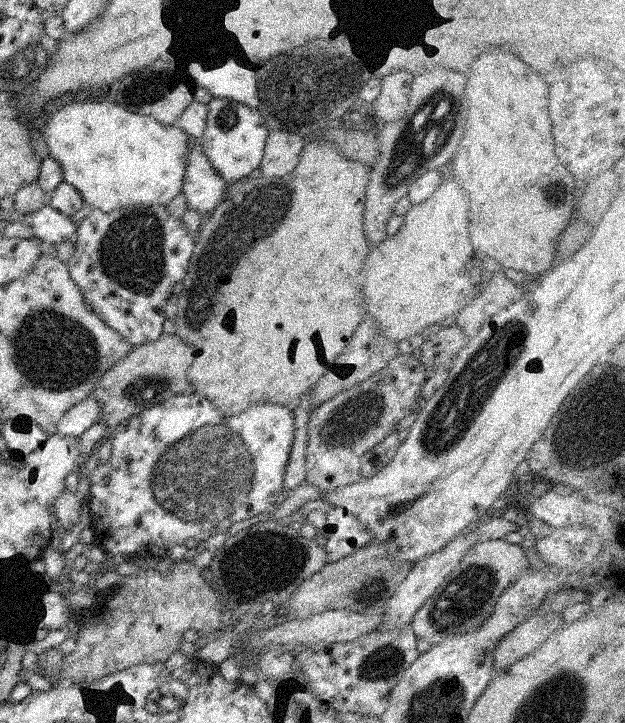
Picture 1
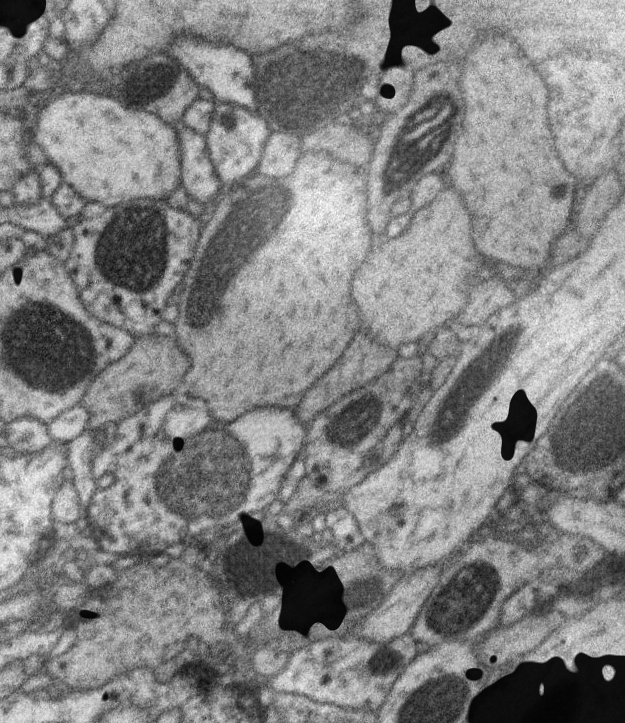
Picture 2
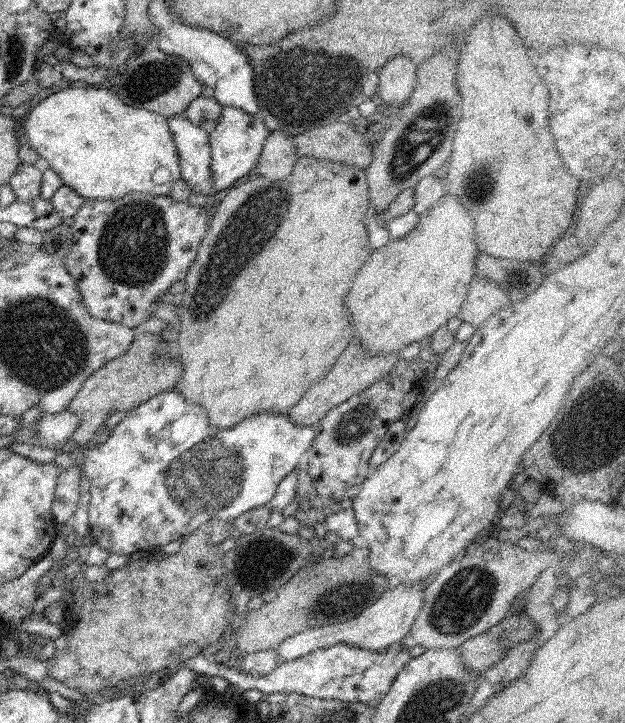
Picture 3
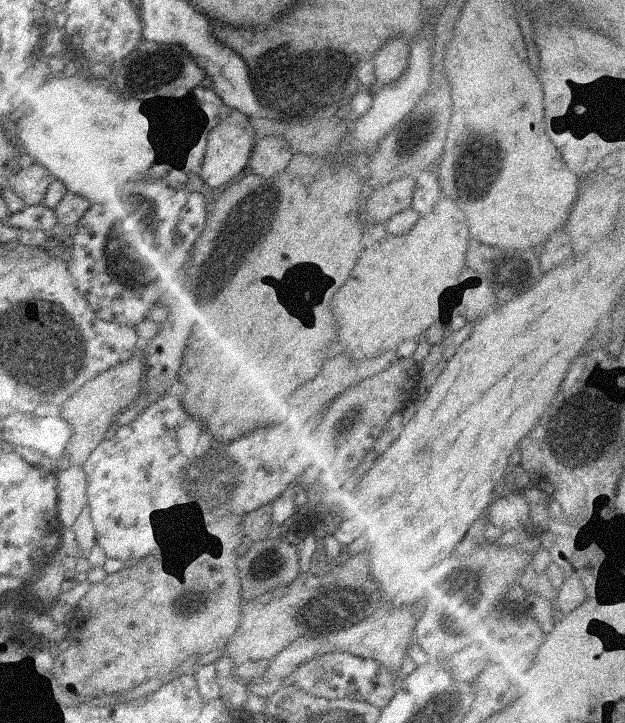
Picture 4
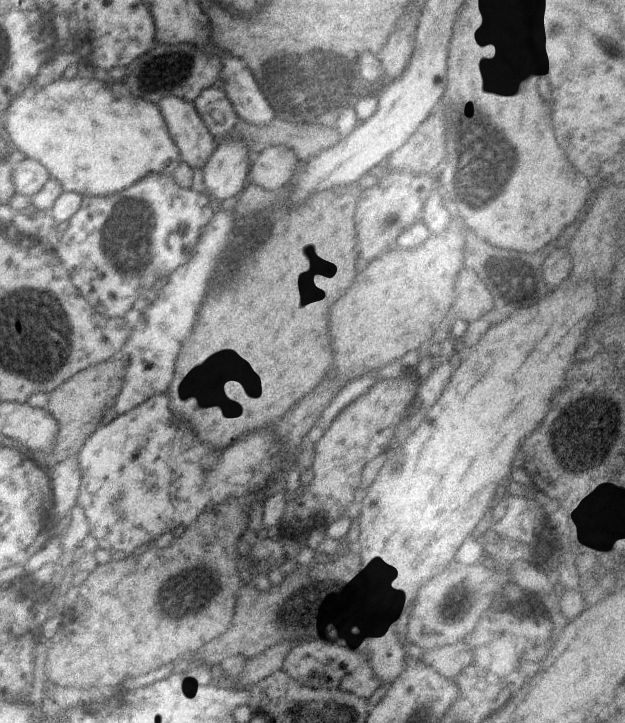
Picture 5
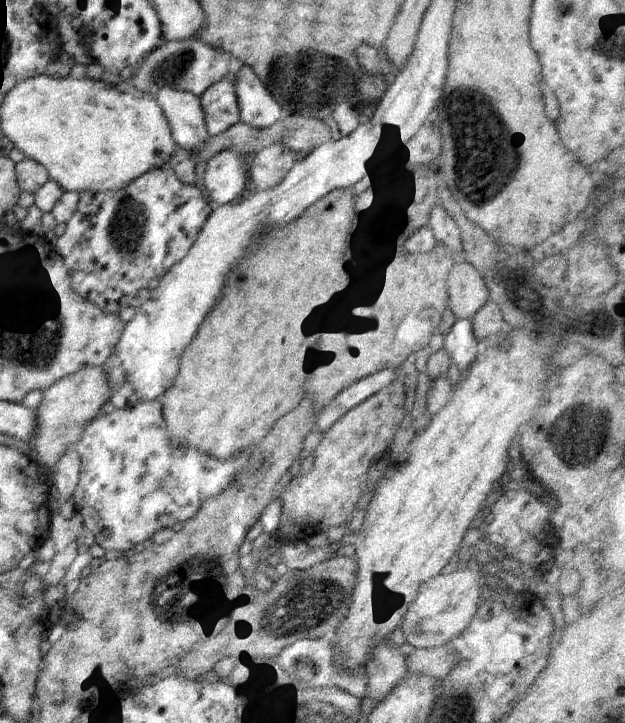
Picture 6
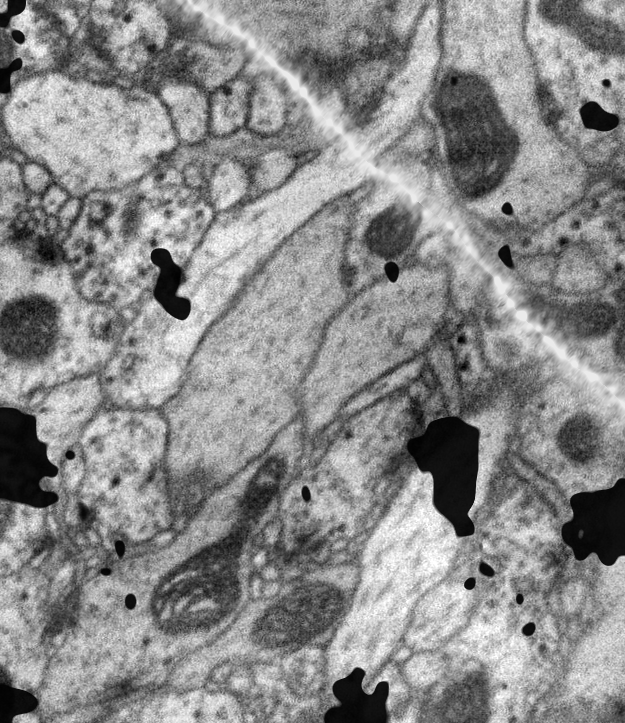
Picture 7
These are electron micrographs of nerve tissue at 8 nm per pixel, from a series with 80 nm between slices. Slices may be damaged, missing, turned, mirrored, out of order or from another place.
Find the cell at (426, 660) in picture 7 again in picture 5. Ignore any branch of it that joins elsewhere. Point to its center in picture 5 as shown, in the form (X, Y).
(449, 662)

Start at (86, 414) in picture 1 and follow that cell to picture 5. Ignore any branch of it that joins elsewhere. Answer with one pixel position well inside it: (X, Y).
(35, 428)

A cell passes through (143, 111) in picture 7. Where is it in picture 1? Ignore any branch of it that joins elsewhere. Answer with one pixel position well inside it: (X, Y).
(115, 159)

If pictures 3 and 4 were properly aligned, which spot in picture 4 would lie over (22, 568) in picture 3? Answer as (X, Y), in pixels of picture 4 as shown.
(27, 574)

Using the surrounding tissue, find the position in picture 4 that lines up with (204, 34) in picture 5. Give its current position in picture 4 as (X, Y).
(199, 28)

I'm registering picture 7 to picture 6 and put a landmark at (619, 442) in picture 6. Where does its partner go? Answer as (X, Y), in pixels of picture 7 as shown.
(624, 446)

